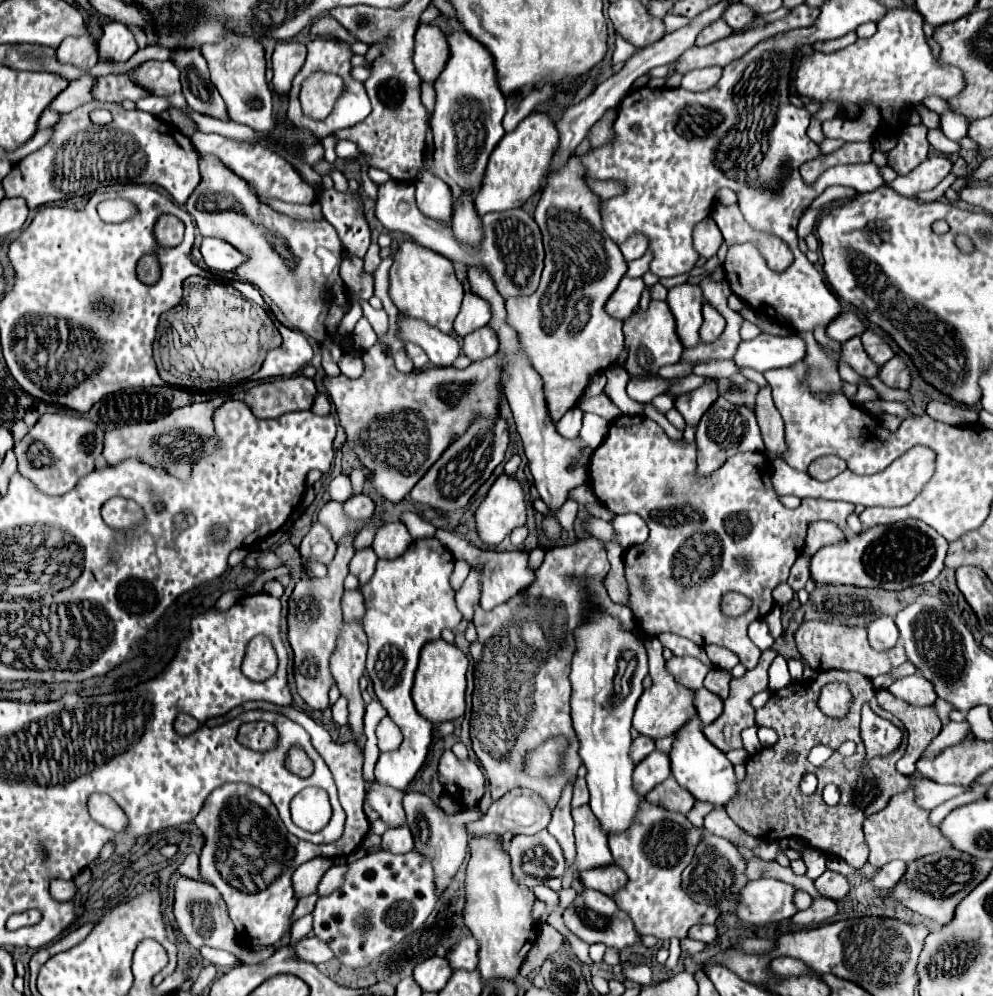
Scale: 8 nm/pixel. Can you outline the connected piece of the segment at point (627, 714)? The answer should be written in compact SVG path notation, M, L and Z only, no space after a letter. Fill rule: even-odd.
M591 612L589 622L575 630L575 638L577 638L577 652L573 656L573 670L571 670L571 684L573 684L571 718L573 718L573 728L581 742L579 756L583 764L587 766L587 786L591 794L589 806L593 814L597 816L601 830L607 836L611 832L623 834L623 830L629 830L631 824L635 822L635 814L645 798L633 786L635 764L629 756L629 750L631 750L631 718L633 718L635 704L643 692L641 682L647 676L647 654L645 654L645 646L641 638L637 638L631 632L619 630L619 622L605 612ZM615 680L627 682L627 684L621 684L623 690L615 686Z

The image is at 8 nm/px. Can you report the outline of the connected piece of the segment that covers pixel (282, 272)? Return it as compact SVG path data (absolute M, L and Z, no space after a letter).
M201 154L199 166L201 184L185 208L201 236L221 238L241 254L247 254L247 262L233 272L233 278L257 286L283 312L291 328L311 336L319 346L331 352L333 362L339 362L345 354L345 338L339 326L351 302L339 274L343 246L335 228L327 220L291 220L267 204L261 204L249 184L225 168L217 156Z

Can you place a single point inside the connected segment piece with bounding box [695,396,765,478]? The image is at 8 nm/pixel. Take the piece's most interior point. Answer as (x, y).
(724, 423)

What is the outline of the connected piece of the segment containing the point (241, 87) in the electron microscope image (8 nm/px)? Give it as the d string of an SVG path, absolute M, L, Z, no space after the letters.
M227 34L227 38L219 44L205 44L201 54L207 60L211 82L225 100L229 118L237 124L251 126L255 132L271 132L277 126L277 118L273 108L273 94L265 80L263 46L255 38L235 38L235 34Z

